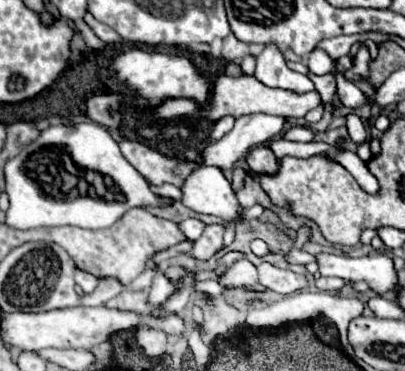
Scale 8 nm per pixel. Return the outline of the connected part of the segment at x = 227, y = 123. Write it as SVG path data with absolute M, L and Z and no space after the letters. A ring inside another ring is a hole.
M225 116L225 118L221 118L215 126L213 126L213 132L211 132L211 136L209 136L209 140L217 140L217 138L221 138L221 136L225 136L231 128L233 128L233 124L235 124L235 120L231 118L231 116Z

